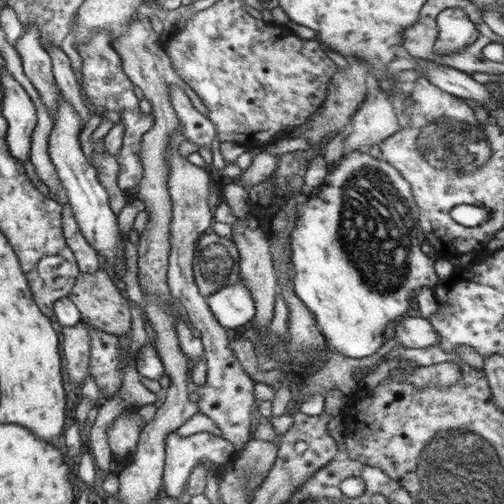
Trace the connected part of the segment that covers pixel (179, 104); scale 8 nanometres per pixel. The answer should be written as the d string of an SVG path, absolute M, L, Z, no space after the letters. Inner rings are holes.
M176 85L169 86L172 103L182 119L183 135L186 140L196 143L199 148L211 149L212 140L217 134L213 122L204 117L190 102L184 90Z

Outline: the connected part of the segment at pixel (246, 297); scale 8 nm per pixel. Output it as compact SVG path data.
M242 278L222 287L207 299L217 321L227 329L240 330L253 320L256 313L253 295Z

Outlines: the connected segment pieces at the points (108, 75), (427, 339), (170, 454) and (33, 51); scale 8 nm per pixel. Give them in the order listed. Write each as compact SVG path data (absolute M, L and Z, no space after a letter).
M102 30L100 34L93 37L86 45L76 46L82 58L82 84L81 88L86 97L86 103L91 107L93 112L105 114L107 111L118 112L124 123L124 135L122 148L115 155L120 170L118 172L118 186L123 190L128 188L139 188L141 178L144 177L145 168L141 161L142 137L153 129L155 116L152 113L142 112L138 108L138 97L134 94L134 84L129 75L122 70L123 60L118 56L118 50L113 44L113 40L106 30Z
M411 313L409 317L398 317L394 324L396 341L408 348L428 348L436 344L437 334L431 322Z
M172 432L166 436L165 445L165 467L163 470L164 488L163 494L166 494L168 498L176 500L176 502L182 501L180 496L185 493L186 483L188 482L190 473L193 468L200 463L200 460L210 460L218 465L228 465L235 459L236 454L235 446L223 437L219 437L216 434L210 432L200 432L194 434L193 437L182 438L177 432Z
M30 26L15 42L15 49L21 56L23 70L40 93L43 105L55 124L55 108L57 107L58 86L53 75L51 56L40 41L40 28Z

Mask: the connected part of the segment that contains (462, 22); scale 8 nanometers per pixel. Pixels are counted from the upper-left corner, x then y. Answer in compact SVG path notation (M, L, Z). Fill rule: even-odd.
M450 7L438 13L437 39L433 49L438 55L446 55L470 46L480 36L464 10Z

